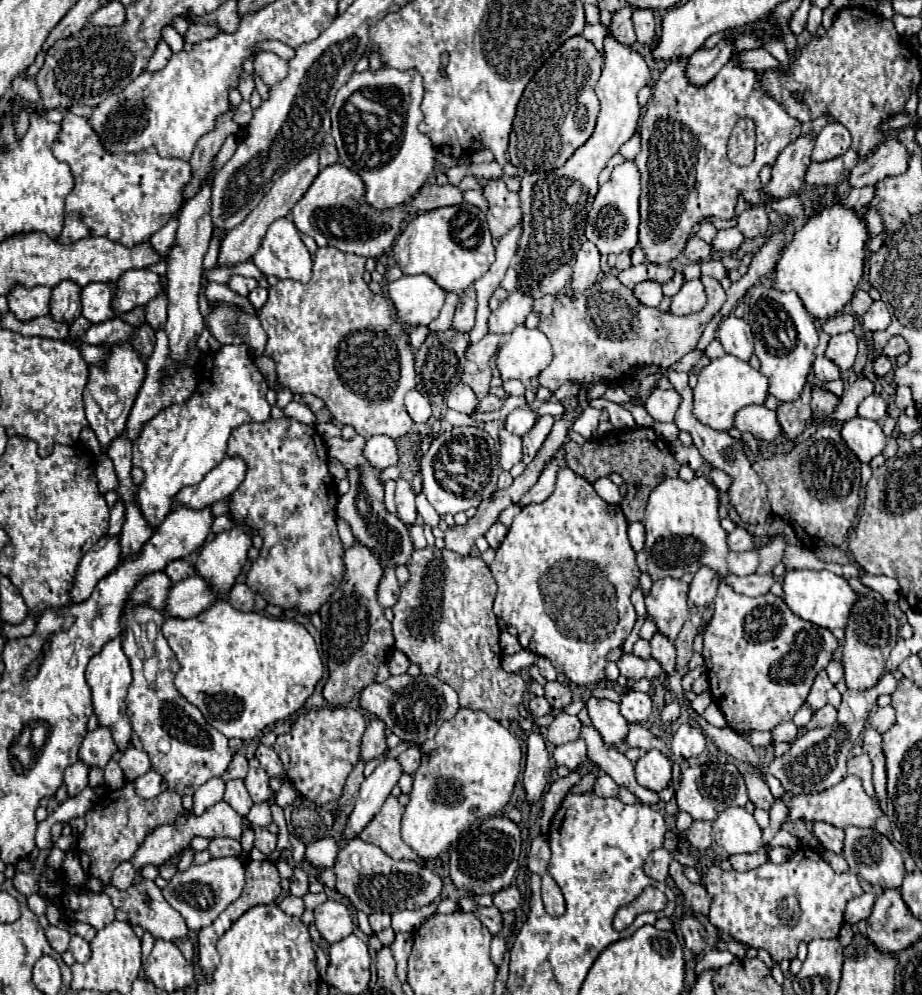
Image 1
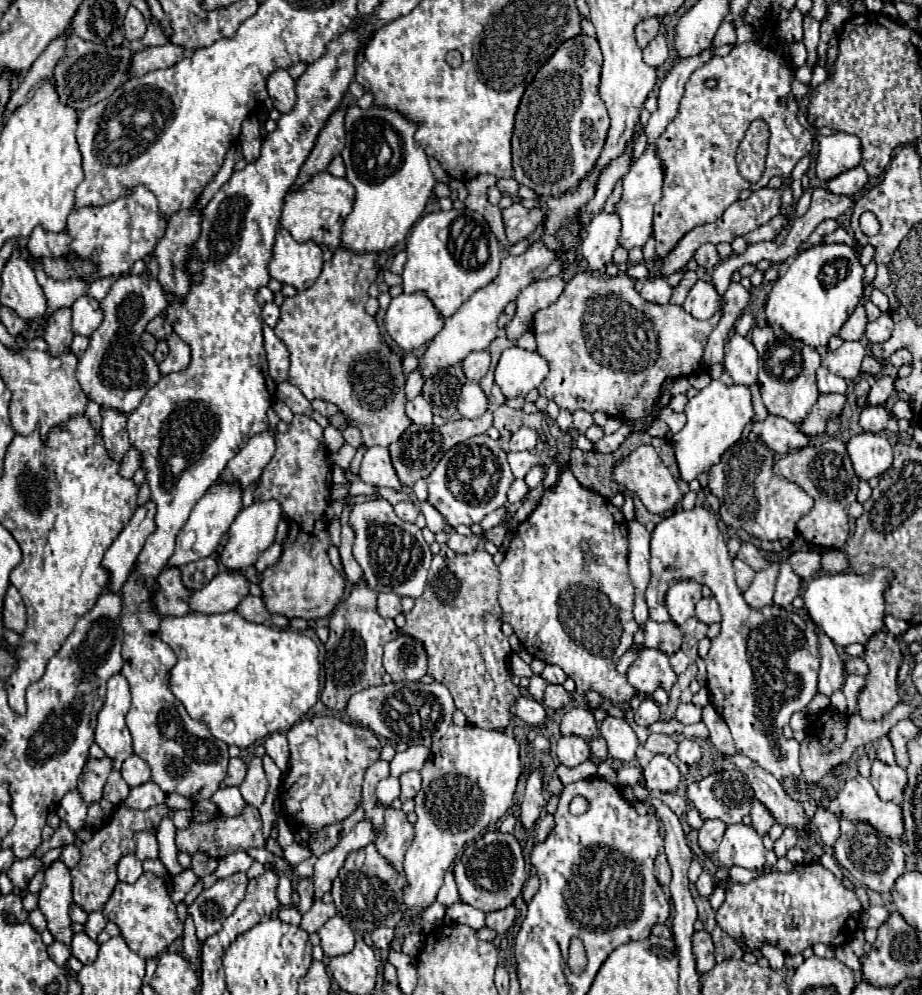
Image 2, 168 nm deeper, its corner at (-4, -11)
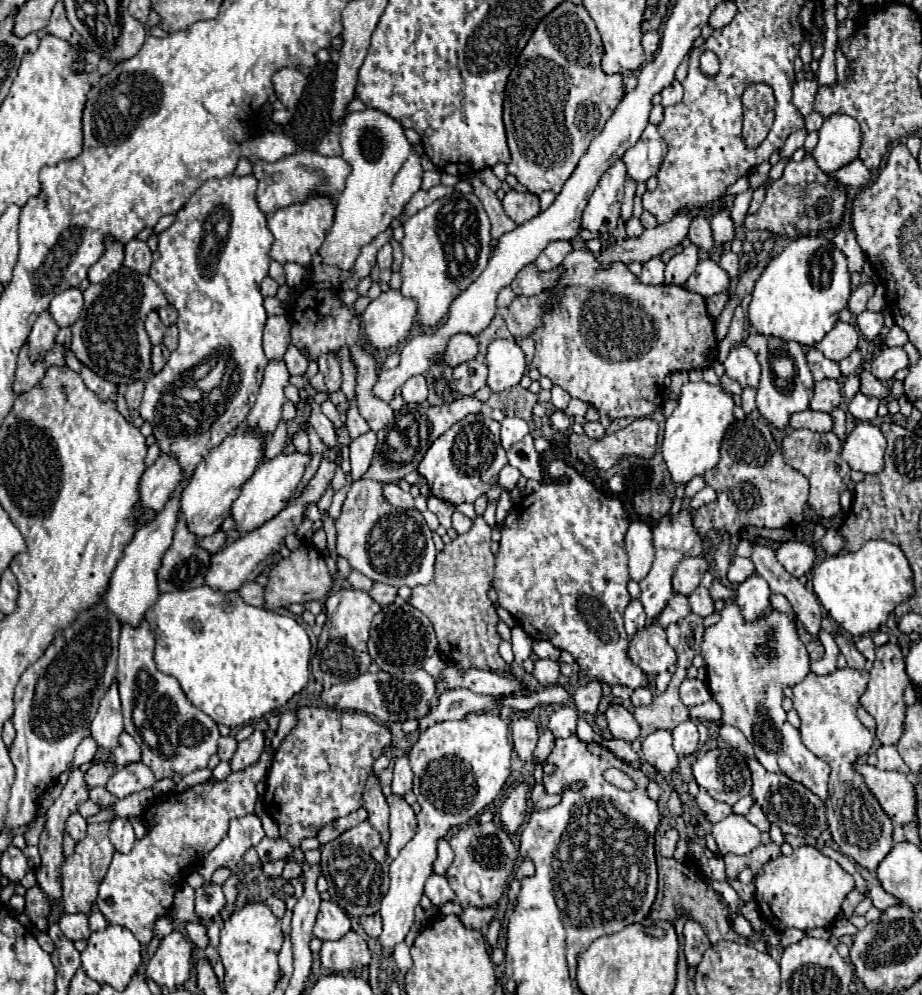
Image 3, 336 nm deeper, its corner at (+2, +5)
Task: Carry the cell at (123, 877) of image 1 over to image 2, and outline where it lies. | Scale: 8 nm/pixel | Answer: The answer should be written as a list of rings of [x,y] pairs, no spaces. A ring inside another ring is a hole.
[[[124,856],[118,862],[118,880],[124,884],[134,884],[142,876],[142,862],[136,856]]]

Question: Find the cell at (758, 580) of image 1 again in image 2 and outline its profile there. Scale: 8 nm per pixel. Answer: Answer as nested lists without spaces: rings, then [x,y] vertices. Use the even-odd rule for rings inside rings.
[[[788,564],[780,566],[780,576],[776,580],[776,588],[774,588],[774,604],[782,606],[782,608],[790,608],[792,600],[800,594],[802,588],[802,580],[792,572],[792,568]]]

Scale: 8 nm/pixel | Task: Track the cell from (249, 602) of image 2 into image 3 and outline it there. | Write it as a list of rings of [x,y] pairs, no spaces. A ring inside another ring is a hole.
[[[246,582],[238,594],[242,596],[242,600],[250,606],[264,606],[264,588],[256,582]]]

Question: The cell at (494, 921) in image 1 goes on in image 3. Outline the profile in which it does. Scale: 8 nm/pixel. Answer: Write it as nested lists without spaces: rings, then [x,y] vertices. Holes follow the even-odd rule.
[[[430,874],[428,880],[426,880],[426,886],[424,886],[424,894],[432,900],[432,904],[440,906],[444,902],[450,902],[454,898],[454,890],[448,886],[446,882],[446,876],[440,876],[440,874]]]

